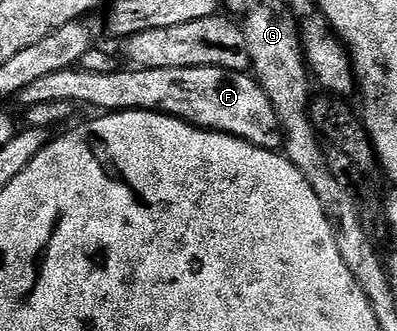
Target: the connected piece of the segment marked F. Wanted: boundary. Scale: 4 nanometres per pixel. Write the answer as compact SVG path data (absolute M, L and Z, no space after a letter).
M140 67L112 73L71 69L40 77L40 81L28 85L28 89L16 97L16 103L22 109L48 101L68 101L75 105L87 103L90 107L102 107L98 109L106 113L160 111L203 129L237 135L256 147L266 147L266 135L274 130L277 132L280 127L276 109L257 78L245 71L229 71L223 67Z

